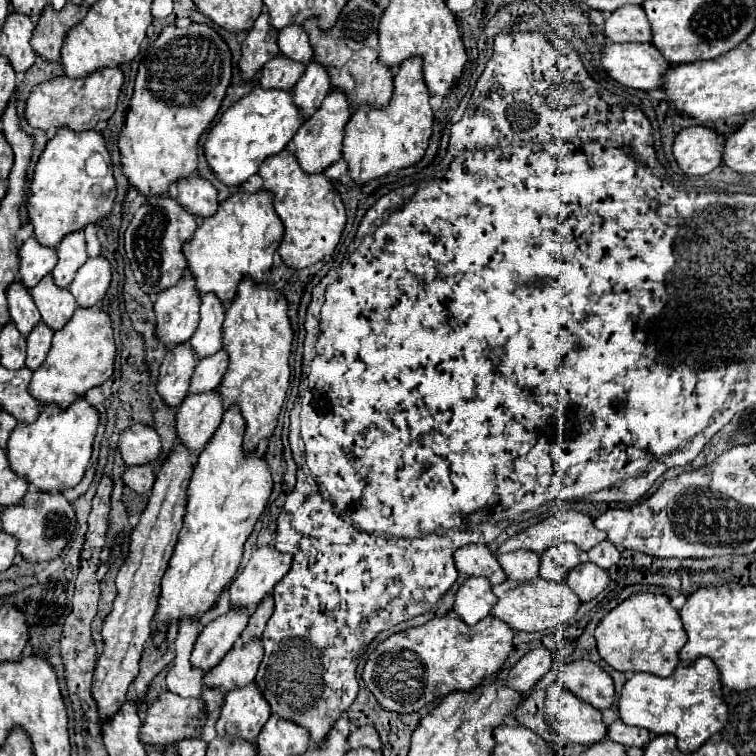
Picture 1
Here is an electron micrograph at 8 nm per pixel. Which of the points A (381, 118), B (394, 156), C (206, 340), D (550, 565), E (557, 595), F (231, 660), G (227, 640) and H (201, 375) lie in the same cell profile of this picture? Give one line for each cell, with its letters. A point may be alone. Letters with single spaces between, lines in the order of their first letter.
A B
C
D
E
F
G
H

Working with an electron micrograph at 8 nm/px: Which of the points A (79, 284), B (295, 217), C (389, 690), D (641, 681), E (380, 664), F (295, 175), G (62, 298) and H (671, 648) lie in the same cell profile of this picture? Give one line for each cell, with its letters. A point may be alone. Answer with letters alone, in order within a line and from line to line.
A
B F
C E
D
G
H

